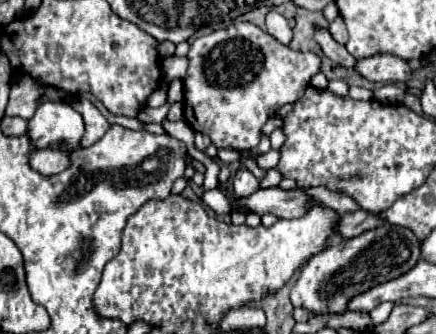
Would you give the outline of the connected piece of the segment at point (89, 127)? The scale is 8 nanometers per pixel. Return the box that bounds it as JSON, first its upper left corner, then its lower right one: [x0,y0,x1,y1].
[70,96,110,148]

